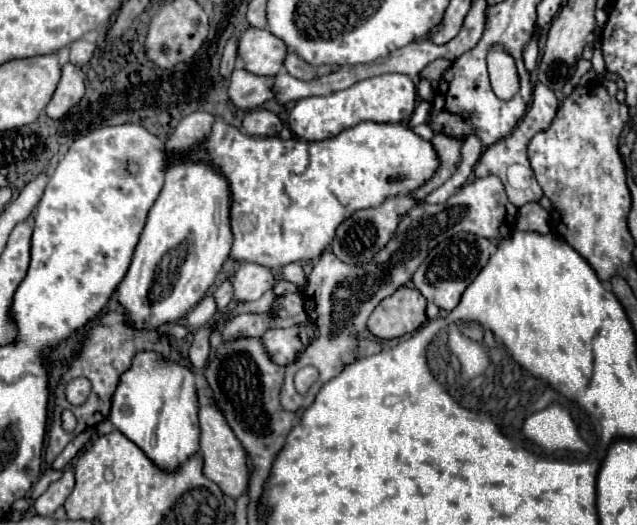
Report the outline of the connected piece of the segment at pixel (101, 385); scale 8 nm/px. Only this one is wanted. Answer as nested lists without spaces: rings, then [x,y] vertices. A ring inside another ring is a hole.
[[[107,312],[103,314],[85,334],[85,338],[81,340],[71,364],[67,366],[67,372],[63,374],[63,378],[59,380],[59,384],[55,386],[53,390],[53,398],[55,398],[55,408],[53,408],[53,418],[51,418],[51,428],[49,428],[49,442],[47,442],[47,450],[45,450],[45,460],[51,464],[55,460],[55,456],[77,436],[81,434],[85,428],[93,428],[97,426],[99,422],[107,420],[109,412],[111,412],[111,398],[113,398],[113,392],[119,384],[119,378],[123,372],[129,370],[131,366],[131,360],[137,352],[143,352],[143,350],[151,350],[155,354],[159,354],[161,358],[169,358],[169,342],[167,340],[159,340],[159,334],[157,332],[139,332],[139,330],[133,330],[125,324],[125,314],[123,312]],[[77,376],[85,376],[89,382],[91,382],[91,392],[89,392],[89,398],[85,404],[81,406],[71,406],[65,396],[63,396],[63,384],[71,378],[77,378]],[[61,410],[73,410],[73,414],[77,416],[77,428],[67,434],[63,428],[61,428]]]

